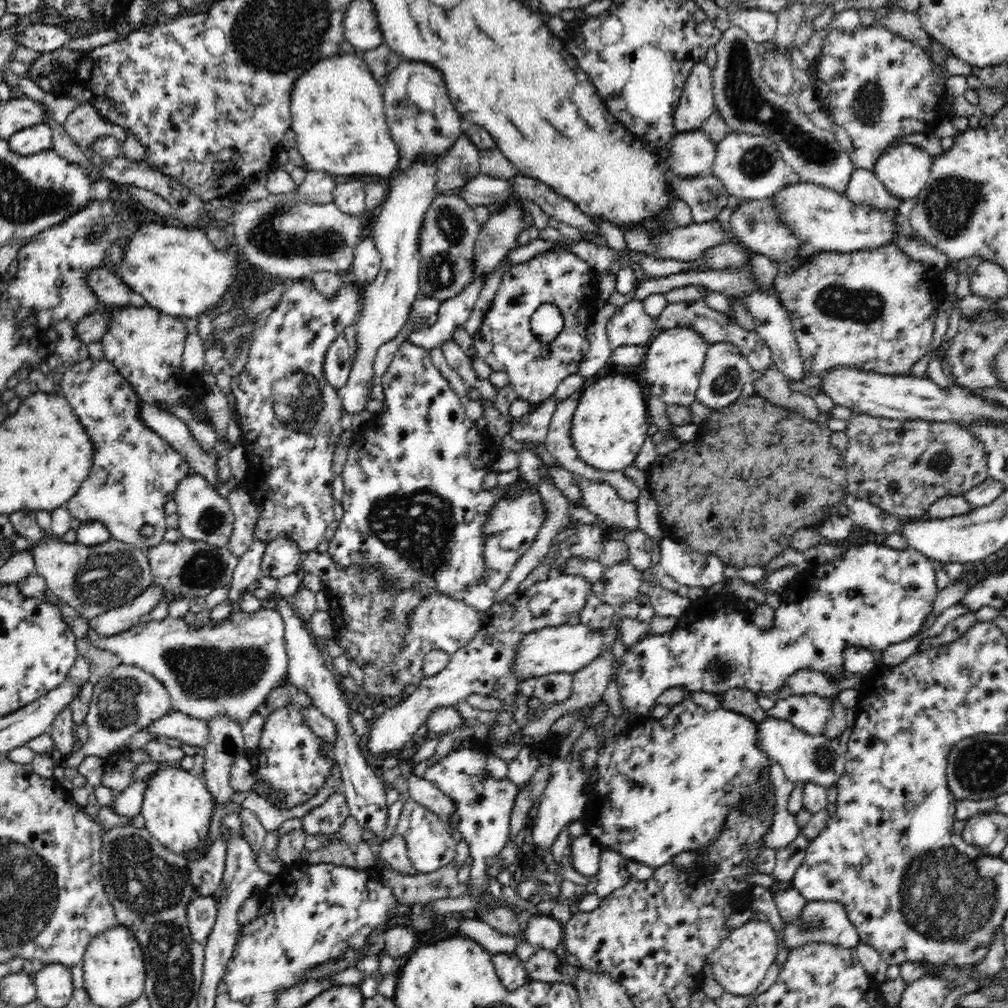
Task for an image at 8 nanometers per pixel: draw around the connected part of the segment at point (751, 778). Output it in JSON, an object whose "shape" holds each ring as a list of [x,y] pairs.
{"shape":[[[690,692],[682,699],[681,702],[675,704],[673,707],[668,708],[669,714],[666,717],[663,717],[662,719],[644,719],[637,723],[636,725],[632,725],[629,729],[626,729],[623,732],[615,733],[616,735],[613,735],[614,733],[612,730],[610,732],[607,732],[606,730],[602,729],[599,732],[598,739],[603,741],[603,745],[598,749],[598,757],[597,757],[597,769],[598,769],[598,779],[596,781],[596,786],[593,788],[593,790],[590,790],[587,795],[589,797],[589,802],[587,803],[586,813],[585,813],[585,822],[586,822],[586,828],[589,831],[589,835],[594,837],[595,842],[601,847],[601,848],[608,848],[612,851],[618,851],[618,854],[621,854],[624,856],[627,860],[632,860],[638,863],[642,863],[651,869],[656,868],[662,868],[664,864],[670,863],[674,856],[677,854],[680,854],[680,852],[698,852],[700,849],[703,849],[708,843],[713,842],[713,838],[716,835],[719,835],[719,832],[722,830],[725,830],[725,818],[726,815],[729,813],[729,810],[738,803],[741,803],[744,801],[744,803],[750,803],[750,805],[754,805],[756,809],[758,809],[758,813],[765,807],[765,804],[767,803],[767,800],[765,800],[765,796],[767,795],[767,792],[765,792],[766,787],[773,787],[773,786],[763,786],[763,782],[761,782],[761,778],[769,772],[769,768],[771,764],[773,763],[772,760],[770,760],[767,757],[767,754],[758,748],[757,745],[757,735],[758,735],[758,723],[752,721],[752,719],[742,715],[738,714],[738,712],[732,712],[729,709],[726,709],[722,706],[722,699],[721,695],[714,694],[713,692]]]}

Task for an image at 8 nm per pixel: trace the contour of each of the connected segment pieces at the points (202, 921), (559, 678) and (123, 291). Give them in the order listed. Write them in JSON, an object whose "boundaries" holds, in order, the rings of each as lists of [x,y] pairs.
{"boundaries":[[[[213,895],[196,897],[186,905],[187,925],[196,942],[206,942],[216,919],[217,906]]],[[[567,672],[550,673],[538,677],[532,695],[538,697],[542,703],[547,705],[547,708],[550,708],[570,696],[573,678],[574,675]]],[[[94,268],[86,276],[86,285],[96,293],[98,300],[105,306],[130,306],[139,303],[137,295],[122,283],[111,268]]]]}

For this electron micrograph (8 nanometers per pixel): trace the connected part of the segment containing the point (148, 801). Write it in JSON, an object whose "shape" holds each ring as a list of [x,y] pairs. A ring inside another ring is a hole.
{"shape":[[[175,765],[158,770],[152,778],[148,778],[141,814],[145,827],[164,848],[182,857],[188,854],[196,856],[206,846],[213,806],[213,796],[203,781]]]}

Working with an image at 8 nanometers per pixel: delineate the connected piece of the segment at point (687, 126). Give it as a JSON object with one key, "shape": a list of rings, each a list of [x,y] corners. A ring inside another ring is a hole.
{"shape":[[[698,61],[687,76],[680,101],[674,111],[675,134],[702,129],[715,110],[712,71],[704,61]]]}

